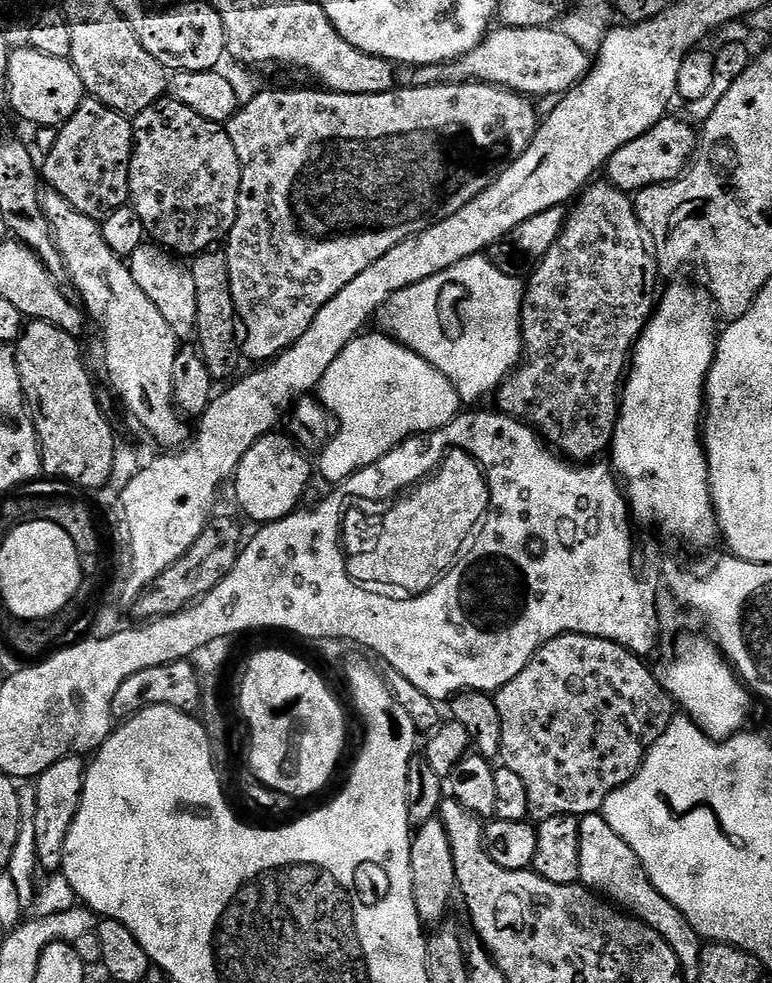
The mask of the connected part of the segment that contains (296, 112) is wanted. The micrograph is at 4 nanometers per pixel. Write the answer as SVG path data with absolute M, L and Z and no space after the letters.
M435 84L418 88L415 86L397 86L390 92L382 94L342 94L312 88L284 88L281 92L260 92L252 101L245 103L226 122L230 142L234 142L234 150L238 150L242 170L242 182L238 194L238 210L236 221L226 241L226 251L230 262L230 286L234 294L236 314L240 317L242 329L242 352L256 362L267 362L276 359L298 342L302 334L314 322L318 310L342 290L366 266L378 262L386 250L394 250L398 242L411 236L417 236L422 230L450 218L450 214L458 214L466 202L474 202L482 190L489 188L501 176L512 161L519 158L526 146L534 138L538 127L538 115L531 99L510 92L506 88L498 88L495 84Z

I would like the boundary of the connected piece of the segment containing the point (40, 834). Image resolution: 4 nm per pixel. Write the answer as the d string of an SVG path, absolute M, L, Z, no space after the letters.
M73 754L54 762L50 770L35 777L36 813L34 814L34 838L36 839L36 863L48 874L61 871L64 863L64 848L71 832L74 818L80 809L84 793L86 764L79 755Z

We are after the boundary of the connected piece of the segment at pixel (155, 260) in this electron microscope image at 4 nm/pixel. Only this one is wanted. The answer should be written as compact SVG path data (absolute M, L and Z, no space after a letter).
M145 242L134 250L134 254L128 258L128 265L134 282L154 302L166 322L170 323L177 341L189 341L195 335L197 324L197 295L191 267L175 253L154 242Z

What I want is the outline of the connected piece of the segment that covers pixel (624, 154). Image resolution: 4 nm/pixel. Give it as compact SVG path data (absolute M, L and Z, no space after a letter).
M672 119L658 121L654 127L646 130L646 134L634 138L634 142L626 142L622 150L615 152L606 165L607 183L622 189L623 192L635 194L643 188L655 184L671 184L673 180L680 179L695 157L698 132L686 121Z

